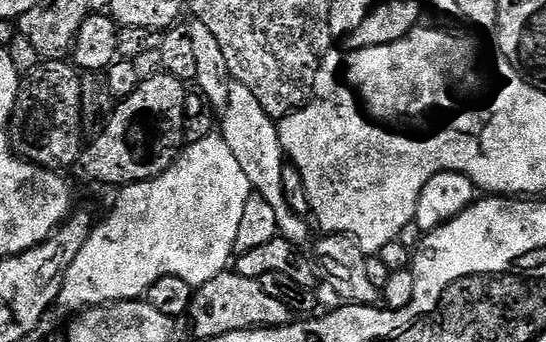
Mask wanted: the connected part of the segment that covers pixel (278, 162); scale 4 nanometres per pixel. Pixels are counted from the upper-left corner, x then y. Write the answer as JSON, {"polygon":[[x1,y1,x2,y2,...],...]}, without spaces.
{"polygon":[[234,81,229,83,229,99,223,117,225,120,222,128,219,128,220,133,227,148,231,148,235,160,239,160,239,168,243,168,243,176,247,176,252,193,263,196,263,200,267,200,267,204,275,211,280,237,292,242,298,248,304,247,304,242,309,238,309,226,305,223,306,219,295,213,291,204,287,204,285,195,287,159,285,149,281,147,281,131,278,123,263,108,263,104,259,104,259,100,251,96,251,88]]}

